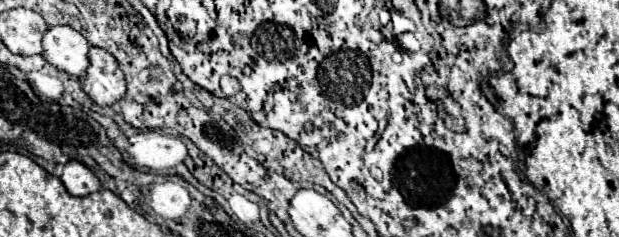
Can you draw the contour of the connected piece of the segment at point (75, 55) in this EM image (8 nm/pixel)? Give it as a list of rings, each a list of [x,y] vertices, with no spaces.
[[[71,26],[49,28],[43,36],[43,58],[69,76],[83,78],[89,68],[89,42]]]

